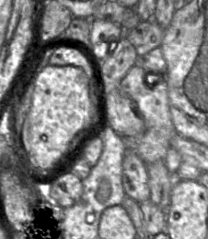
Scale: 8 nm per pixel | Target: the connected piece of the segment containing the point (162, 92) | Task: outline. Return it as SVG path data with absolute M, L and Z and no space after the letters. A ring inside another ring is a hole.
M134 65L121 80L119 90L137 104L146 124L146 132L141 137L123 137L126 149L134 151L145 164L151 164L164 161L168 150L171 148L170 140L175 134L175 128L169 109L167 82L162 78L160 82L152 83L149 86L146 83L147 74L149 72Z

